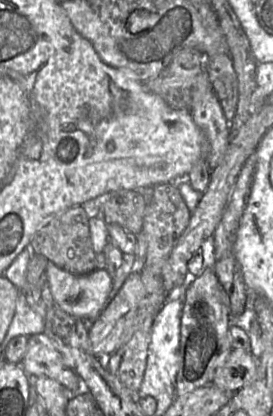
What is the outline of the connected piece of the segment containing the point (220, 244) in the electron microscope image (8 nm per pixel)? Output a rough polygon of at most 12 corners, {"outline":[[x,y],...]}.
{"outline":[[243,164],[212,235],[212,270],[229,298],[231,315],[247,308],[248,289],[235,257],[237,229],[255,170]]}

